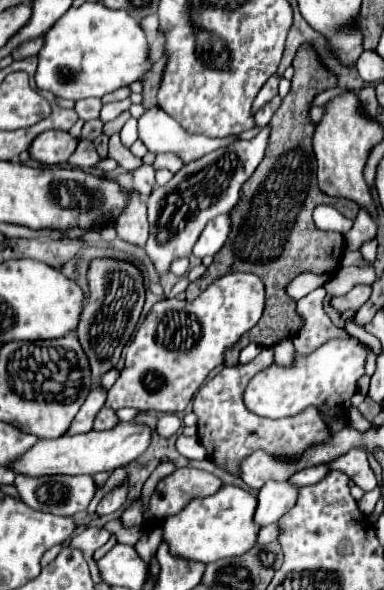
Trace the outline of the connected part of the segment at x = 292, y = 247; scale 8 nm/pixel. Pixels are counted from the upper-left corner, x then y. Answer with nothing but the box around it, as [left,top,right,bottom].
[186,44,358,350]

